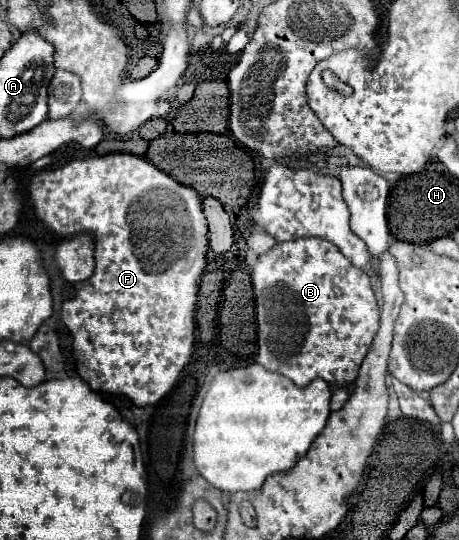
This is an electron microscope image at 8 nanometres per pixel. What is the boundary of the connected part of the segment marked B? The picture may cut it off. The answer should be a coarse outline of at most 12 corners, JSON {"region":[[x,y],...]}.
{"region":[[328,240],[258,256],[258,364],[356,380],[380,320]]}

